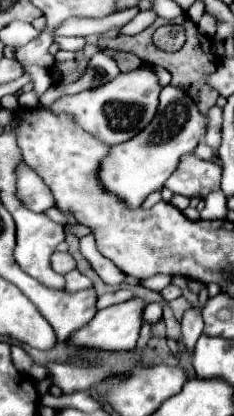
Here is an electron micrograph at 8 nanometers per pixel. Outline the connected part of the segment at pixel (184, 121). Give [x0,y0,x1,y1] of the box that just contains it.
[100,86,206,208]

